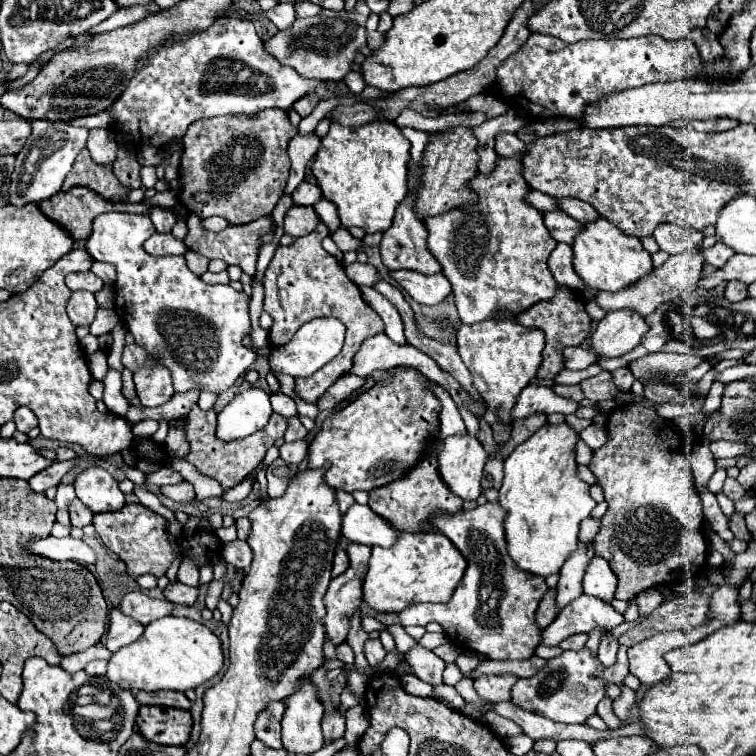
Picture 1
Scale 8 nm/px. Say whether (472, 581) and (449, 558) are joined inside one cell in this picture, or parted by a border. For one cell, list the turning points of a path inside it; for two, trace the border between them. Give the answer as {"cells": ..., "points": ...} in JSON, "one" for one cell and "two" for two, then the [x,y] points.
{"cells":"two","points":[[417,603],[447,603],[450,601],[467,567],[465,554],[460,553],[460,550],[446,535],[429,529]]}

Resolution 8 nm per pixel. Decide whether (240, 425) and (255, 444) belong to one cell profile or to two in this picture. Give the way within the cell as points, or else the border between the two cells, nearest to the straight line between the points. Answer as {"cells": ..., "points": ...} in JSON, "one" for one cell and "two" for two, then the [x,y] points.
{"cells":"two","points":[[218,413],[216,433],[223,442],[243,439],[253,435],[256,431],[263,429],[268,424],[270,417],[275,413]]}

